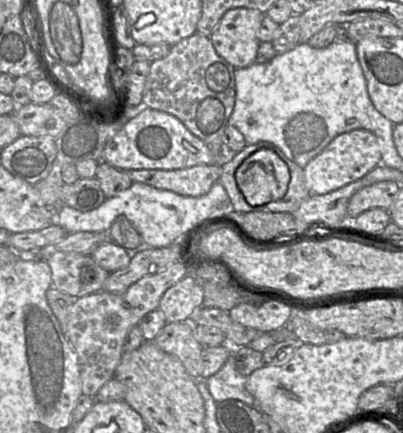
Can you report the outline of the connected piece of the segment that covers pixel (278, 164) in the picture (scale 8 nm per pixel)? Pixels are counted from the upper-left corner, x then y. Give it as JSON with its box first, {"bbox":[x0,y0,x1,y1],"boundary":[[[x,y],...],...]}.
{"bbox":[235,148,290,206],"boundary":[[[260,148],[238,167],[235,178],[247,203],[259,206],[285,195],[290,172],[287,164],[273,151]]]}

